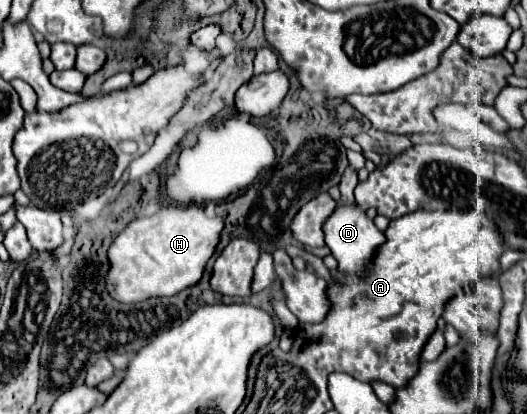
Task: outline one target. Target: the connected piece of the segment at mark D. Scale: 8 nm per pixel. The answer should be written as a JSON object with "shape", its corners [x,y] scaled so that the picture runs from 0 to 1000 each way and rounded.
{"shape":[[[676,493],[638,498],[630,522],[615,536],[611,556],[619,570],[619,589],[630,604],[630,618],[641,628],[641,647],[653,652],[657,662],[683,662],[710,618],[710,604],[721,594],[721,585],[729,585],[729,565],[713,551],[710,531],[702,531],[694,522],[694,507],[687,507]]]}

